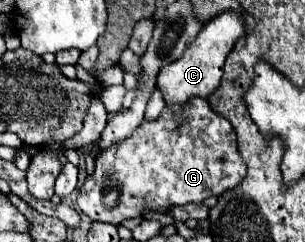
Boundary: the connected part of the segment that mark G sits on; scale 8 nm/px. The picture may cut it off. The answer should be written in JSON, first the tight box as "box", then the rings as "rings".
{"box":[85,98,245,226],"rings":[[[191,98],[179,118],[167,108],[153,122],[143,124],[131,138],[99,152],[95,160],[95,172],[85,180],[85,214],[97,222],[109,222],[119,226],[127,218],[139,218],[141,212],[165,212],[175,204],[203,202],[209,196],[221,196],[225,190],[235,188],[245,178],[245,162],[237,150],[237,136],[227,118],[211,110],[207,100]]]}

